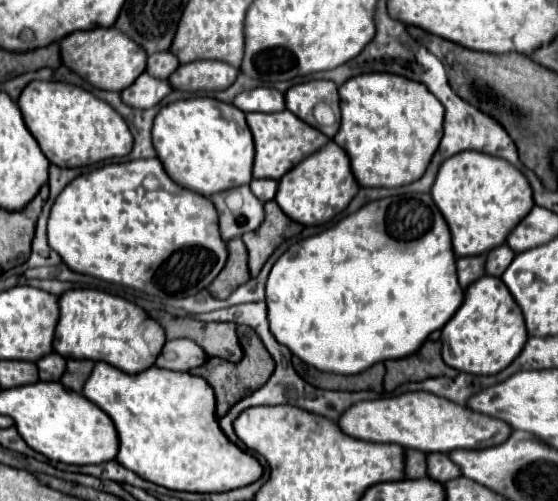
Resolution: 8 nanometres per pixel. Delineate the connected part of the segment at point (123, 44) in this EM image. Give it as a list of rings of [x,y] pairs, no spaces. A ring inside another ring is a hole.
[[[114,27],[70,33],[58,41],[58,47],[62,51],[62,63],[96,89],[122,91],[132,85],[134,79],[146,69],[146,51]]]

